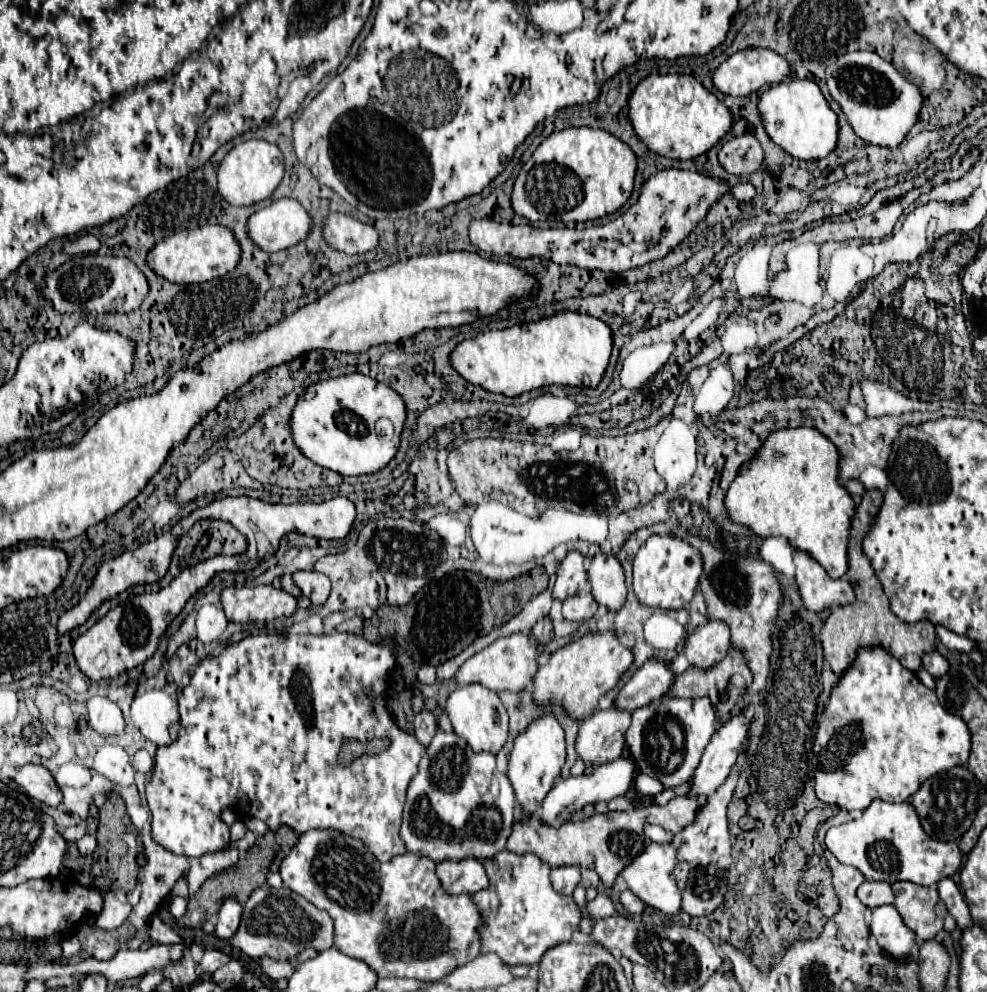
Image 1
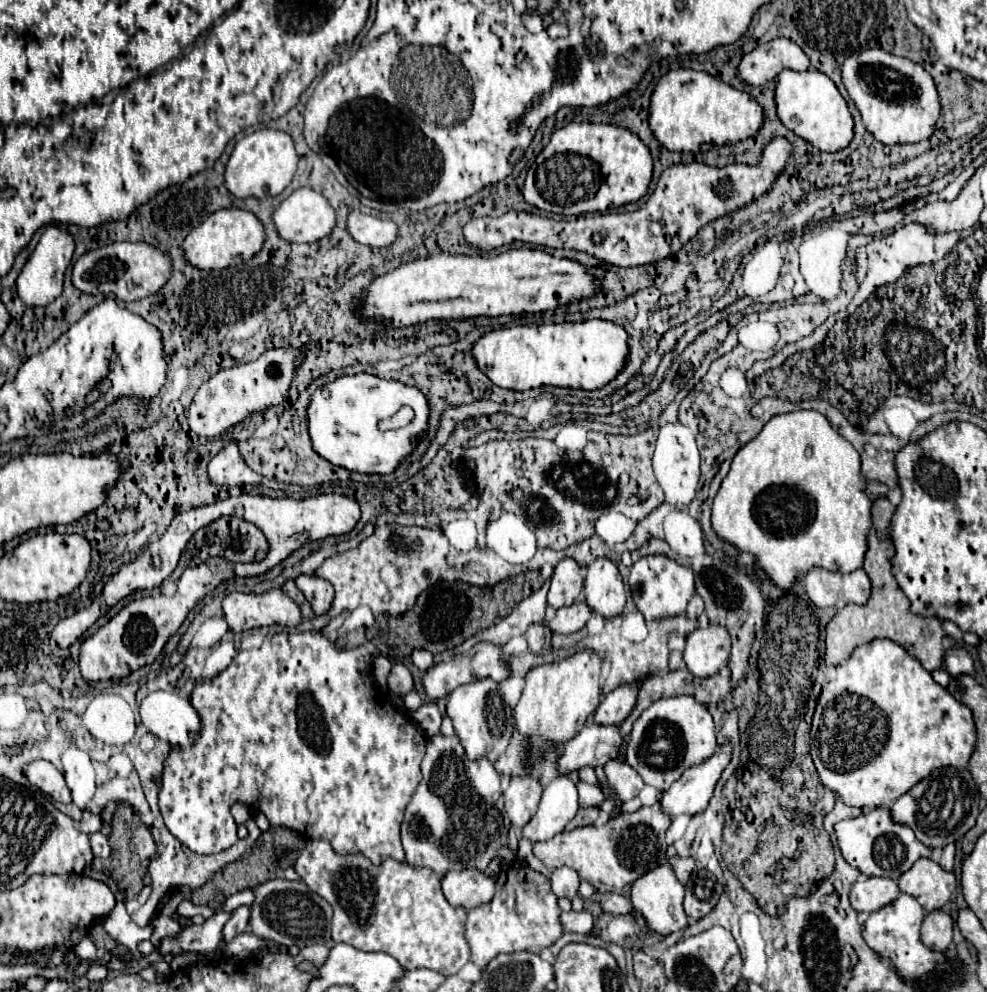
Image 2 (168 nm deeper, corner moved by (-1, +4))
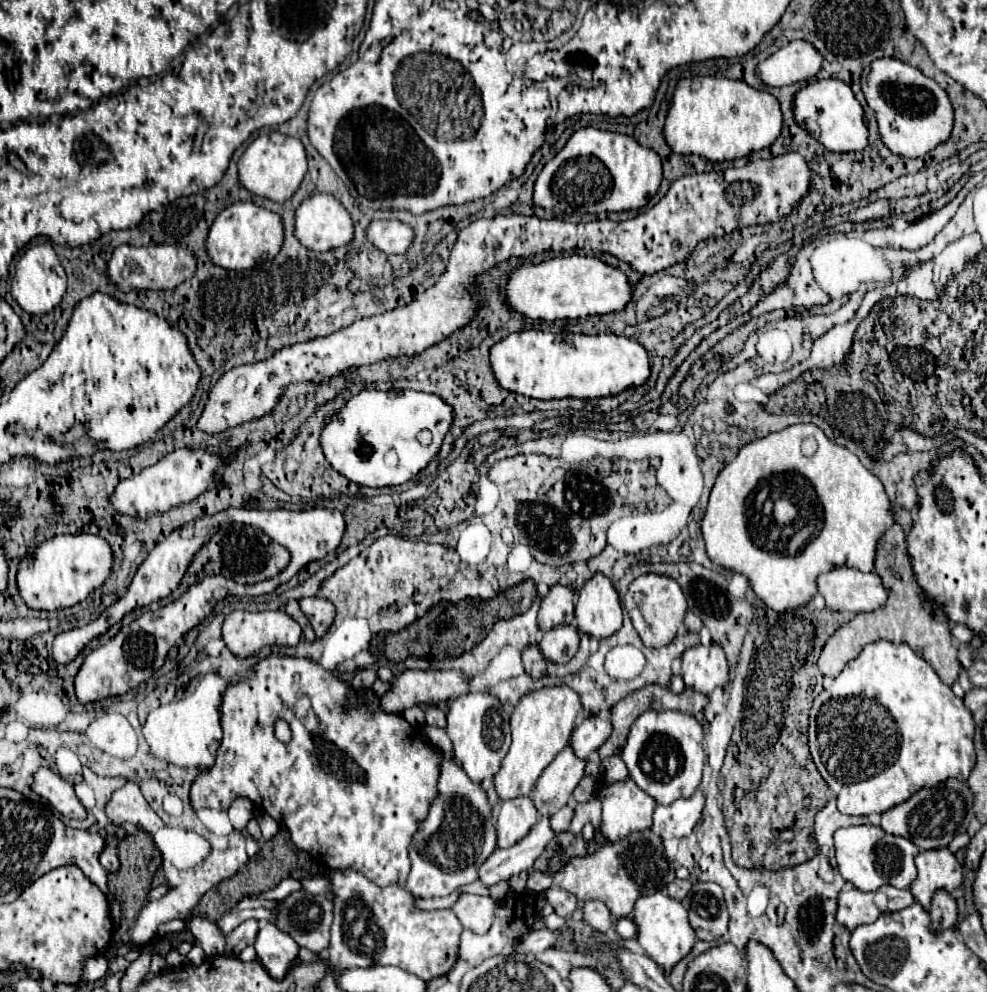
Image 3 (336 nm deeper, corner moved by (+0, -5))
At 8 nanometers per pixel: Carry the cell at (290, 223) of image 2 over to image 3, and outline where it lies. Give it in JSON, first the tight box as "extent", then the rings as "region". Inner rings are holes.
{"extent":[296,193,354,251],"region":[[[328,193],[312,195],[310,199],[302,201],[296,209],[296,237],[302,245],[306,245],[312,251],[328,251],[342,245],[348,245],[354,239],[354,221],[346,207]]]}

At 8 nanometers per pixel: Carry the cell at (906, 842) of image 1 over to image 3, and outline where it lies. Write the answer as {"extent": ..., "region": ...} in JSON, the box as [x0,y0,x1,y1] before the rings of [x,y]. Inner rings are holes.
{"extent":[834,825,918,891],"region":[[[858,825],[838,829],[834,833],[834,847],[840,875],[860,891],[876,891],[882,885],[906,889],[916,879],[914,857],[918,855],[918,847],[910,839],[884,833],[880,827]]]}

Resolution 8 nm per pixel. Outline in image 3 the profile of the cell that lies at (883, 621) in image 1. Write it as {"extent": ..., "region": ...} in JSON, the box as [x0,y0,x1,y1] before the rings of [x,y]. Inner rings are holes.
{"extent":[818,523,962,685],"region":[[[894,523],[880,539],[878,551],[876,551],[876,573],[882,577],[884,585],[890,589],[888,603],[872,613],[860,613],[850,623],[842,625],[824,645],[822,655],[818,659],[818,667],[828,677],[838,677],[844,665],[858,657],[862,649],[868,643],[876,643],[880,639],[886,639],[890,643],[906,643],[910,645],[918,655],[922,655],[934,671],[940,675],[940,679],[946,685],[952,685],[958,679],[958,673],[962,669],[958,661],[958,649],[952,641],[950,625],[946,613],[930,601],[928,593],[922,593],[920,585],[914,579],[914,571],[910,565],[910,555],[906,553],[906,535],[898,523]]]}

